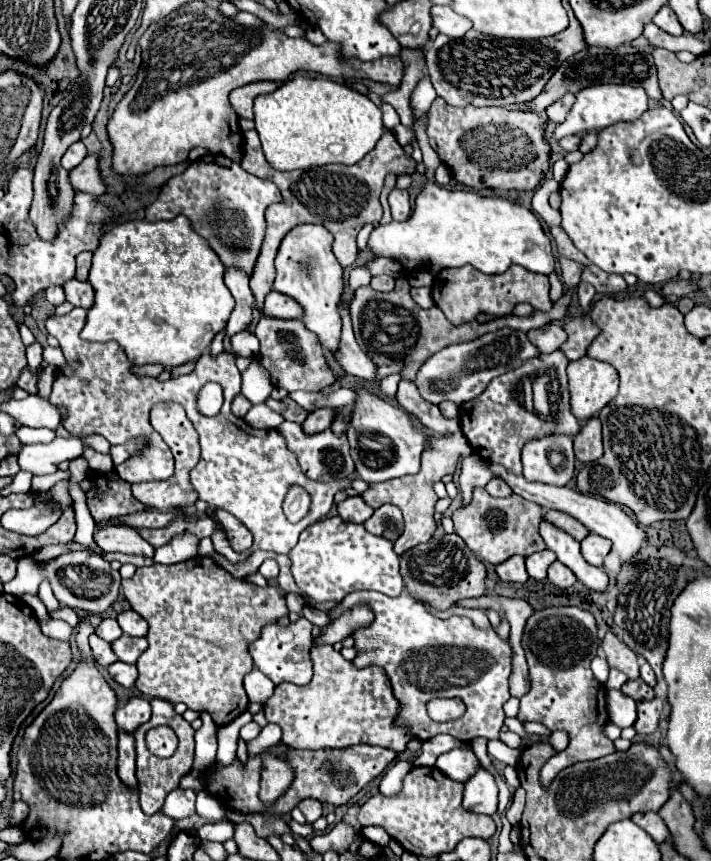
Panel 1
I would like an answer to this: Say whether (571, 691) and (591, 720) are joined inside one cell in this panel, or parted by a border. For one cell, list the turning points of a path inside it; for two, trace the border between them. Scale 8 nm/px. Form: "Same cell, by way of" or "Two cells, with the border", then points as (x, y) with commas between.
Same cell, by way of (580, 705)

